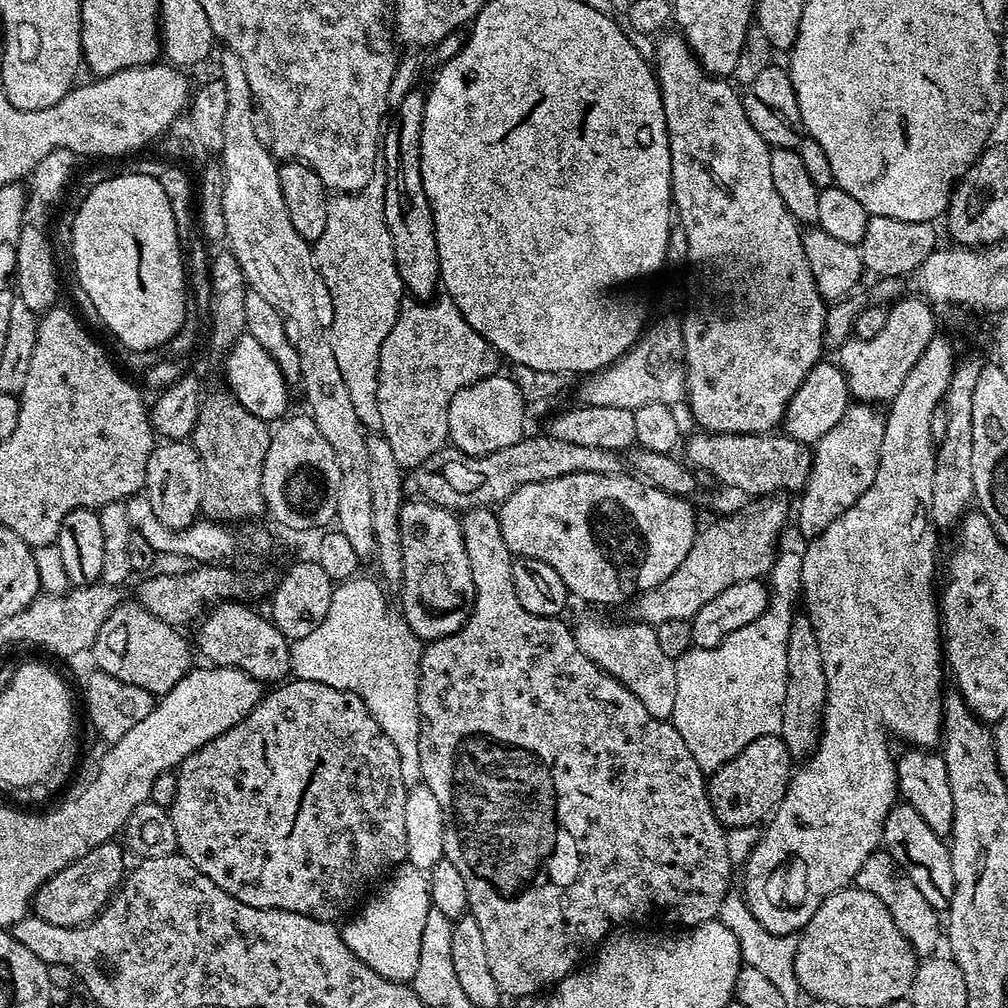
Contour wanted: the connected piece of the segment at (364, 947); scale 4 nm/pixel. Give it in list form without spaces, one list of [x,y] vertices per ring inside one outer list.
[[[400,864],[387,877],[387,882],[388,885],[376,897],[372,896],[363,905],[364,916],[340,928],[340,937],[363,964],[370,966],[370,970],[395,984],[403,984],[410,982],[414,978],[414,972],[418,970],[422,926],[426,926],[426,914],[432,909],[432,899],[428,893],[426,873],[413,864]]]

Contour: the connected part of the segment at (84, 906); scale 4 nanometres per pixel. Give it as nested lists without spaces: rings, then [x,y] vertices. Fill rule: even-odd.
[[[111,840],[99,844],[48,879],[33,896],[32,908],[35,915],[56,926],[67,928],[83,927],[95,919],[111,901],[126,875],[125,849],[122,844],[120,846],[116,843],[117,841]]]

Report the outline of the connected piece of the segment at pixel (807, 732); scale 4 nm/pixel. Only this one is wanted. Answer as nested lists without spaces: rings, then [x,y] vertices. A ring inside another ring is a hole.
[[[793,615],[790,638],[786,642],[786,670],[786,698],[782,702],[782,726],[778,735],[793,758],[807,758],[820,740],[820,724],[824,721],[826,702],[826,670],[822,670],[822,650],[807,615]]]

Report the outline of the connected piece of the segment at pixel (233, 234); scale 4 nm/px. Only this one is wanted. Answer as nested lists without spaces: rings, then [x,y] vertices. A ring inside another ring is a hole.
[[[224,50],[218,76],[226,86],[226,114],[222,118],[226,123],[222,125],[222,146],[218,149],[221,155],[218,163],[224,169],[222,208],[226,218],[226,244],[251,291],[262,294],[284,317],[286,338],[290,338],[290,346],[294,346],[298,354],[298,384],[304,387],[307,411],[318,430],[322,430],[326,442],[330,442],[342,474],[338,482],[335,523],[338,531],[346,534],[346,539],[352,543],[354,554],[368,558],[376,551],[368,436],[358,414],[354,414],[346,382],[342,382],[342,373],[338,371],[338,361],[330,346],[328,333],[334,314],[330,290],[326,290],[326,282],[316,268],[313,245],[294,230],[290,214],[286,214],[286,202],[282,202],[282,186],[278,182],[278,161],[269,145],[258,142],[254,135],[254,97],[250,82],[246,82],[242,58],[231,50]]]

